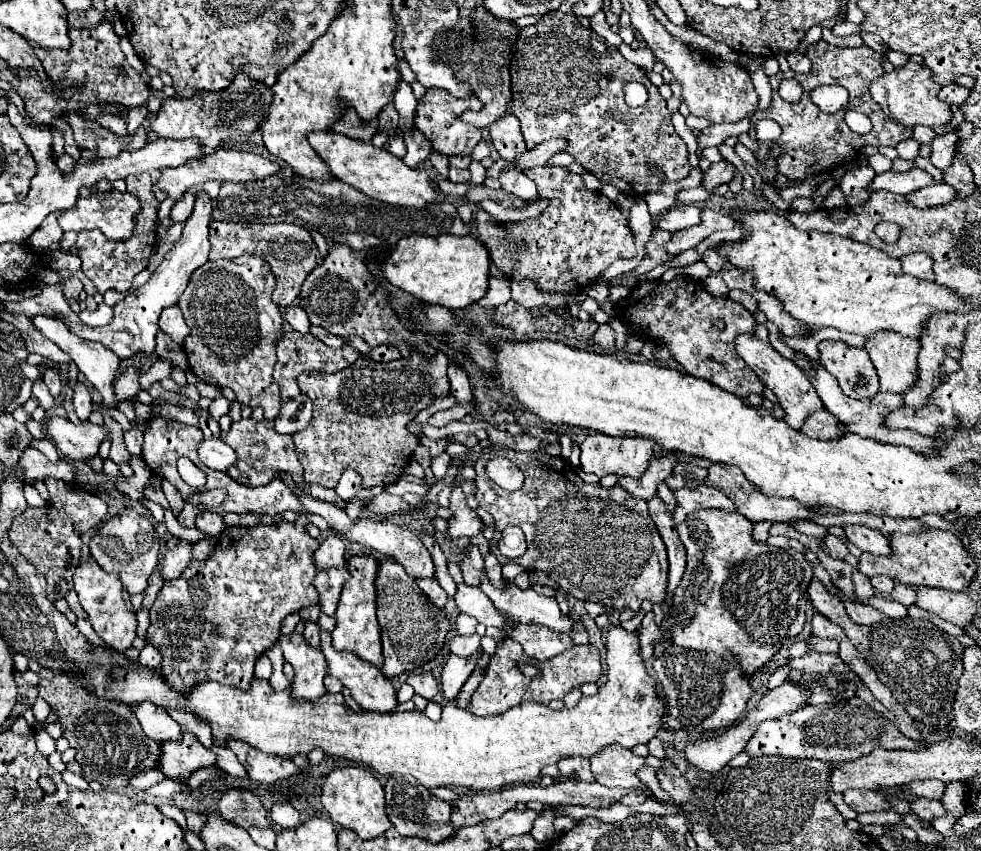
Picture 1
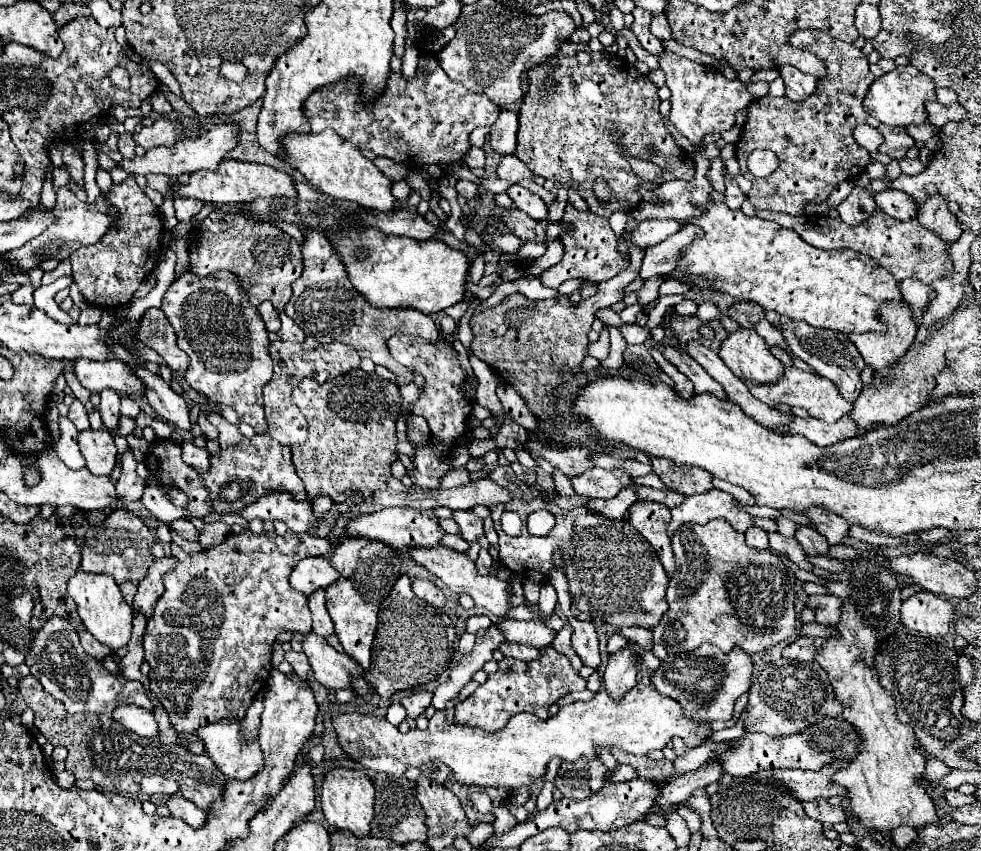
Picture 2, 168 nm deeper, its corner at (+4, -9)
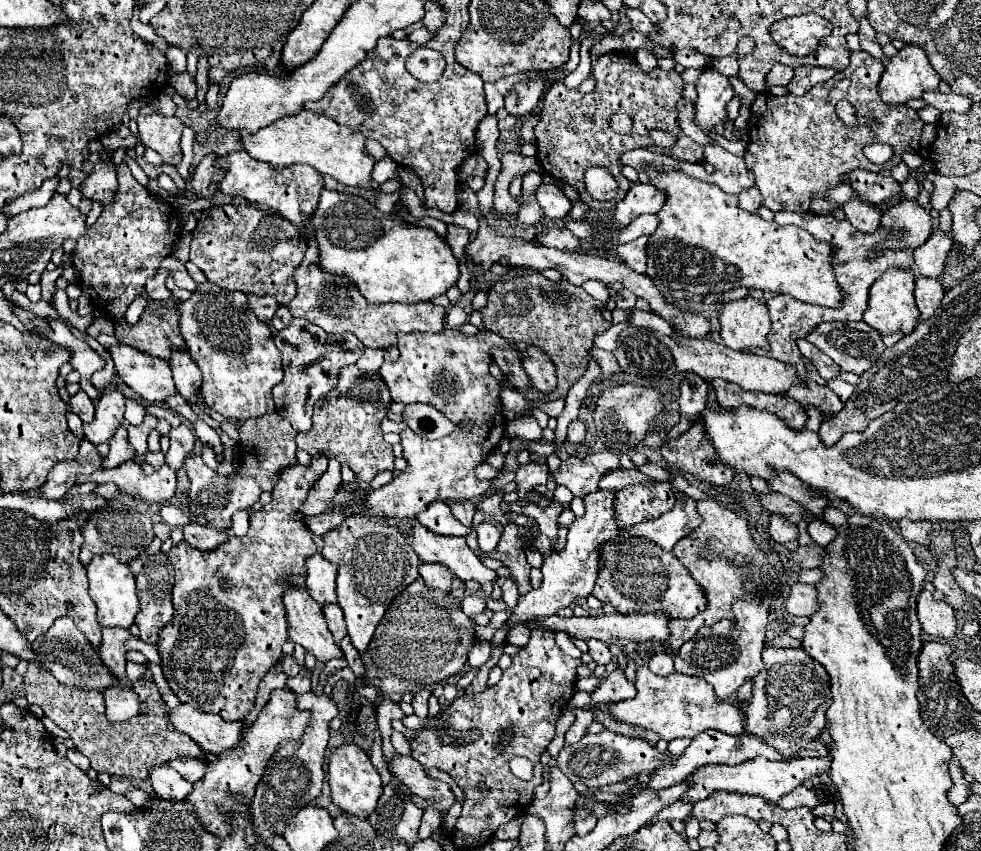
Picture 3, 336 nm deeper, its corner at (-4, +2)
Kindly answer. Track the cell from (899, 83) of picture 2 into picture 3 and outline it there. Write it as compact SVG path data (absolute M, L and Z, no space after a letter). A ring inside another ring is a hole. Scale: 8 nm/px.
M910 43L910 45L904 45L904 49L900 49L888 61L888 65L886 65L884 73L882 73L880 85L878 85L878 93L880 93L884 103L898 105L898 103L906 103L908 99L920 99L924 91L938 91L938 83L940 83L940 77L932 69L926 51L922 51L920 45Z

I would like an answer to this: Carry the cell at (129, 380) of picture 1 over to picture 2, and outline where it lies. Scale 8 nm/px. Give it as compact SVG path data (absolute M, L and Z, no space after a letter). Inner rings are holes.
M110 388L100 392L100 416L102 416L102 422L108 430L114 430L118 428L118 420L120 420L120 394L118 392L112 392Z

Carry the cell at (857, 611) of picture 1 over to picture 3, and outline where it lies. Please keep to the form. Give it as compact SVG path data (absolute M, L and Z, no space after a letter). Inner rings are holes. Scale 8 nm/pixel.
M794 583L788 599L786 599L786 609L794 617L808 617L816 613L818 603L816 603L816 589L814 585L804 585L804 583Z

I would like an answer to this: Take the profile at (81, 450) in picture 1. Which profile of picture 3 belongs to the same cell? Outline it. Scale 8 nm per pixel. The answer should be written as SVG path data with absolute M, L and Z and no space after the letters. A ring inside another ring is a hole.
M118 427L118 429L116 429L116 433L114 433L114 437L108 441L108 445L110 445L110 453L108 453L108 455L104 457L104 461L102 461L102 467L104 467L104 469L112 469L112 467L116 467L116 465L122 465L124 461L134 459L134 455L136 455L134 447L132 447L130 441L128 441L128 433L126 433L124 427Z

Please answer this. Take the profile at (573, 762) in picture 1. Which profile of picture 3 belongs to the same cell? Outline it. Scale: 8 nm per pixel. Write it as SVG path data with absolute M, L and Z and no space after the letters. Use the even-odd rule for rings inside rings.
M602 731L596 735L586 733L578 743L564 745L564 749L556 757L556 765L564 771L564 775L572 783L584 783L586 787L606 787L606 785L612 785L618 781L628 781L634 775L642 775L642 773L652 775L652 773L656 773L656 769L660 769L660 765L666 765L668 761L676 761L676 757L680 757L680 755L674 755L668 749L660 751L656 745L650 745L648 741L644 741L640 737L628 737L628 735L612 733L612 731Z

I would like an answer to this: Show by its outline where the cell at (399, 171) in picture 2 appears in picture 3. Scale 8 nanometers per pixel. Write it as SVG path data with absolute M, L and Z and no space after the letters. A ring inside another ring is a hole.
M384 157L384 159L376 161L376 165L372 169L372 181L384 183L384 181L388 181L396 173L396 169L398 169L398 165L390 157Z

